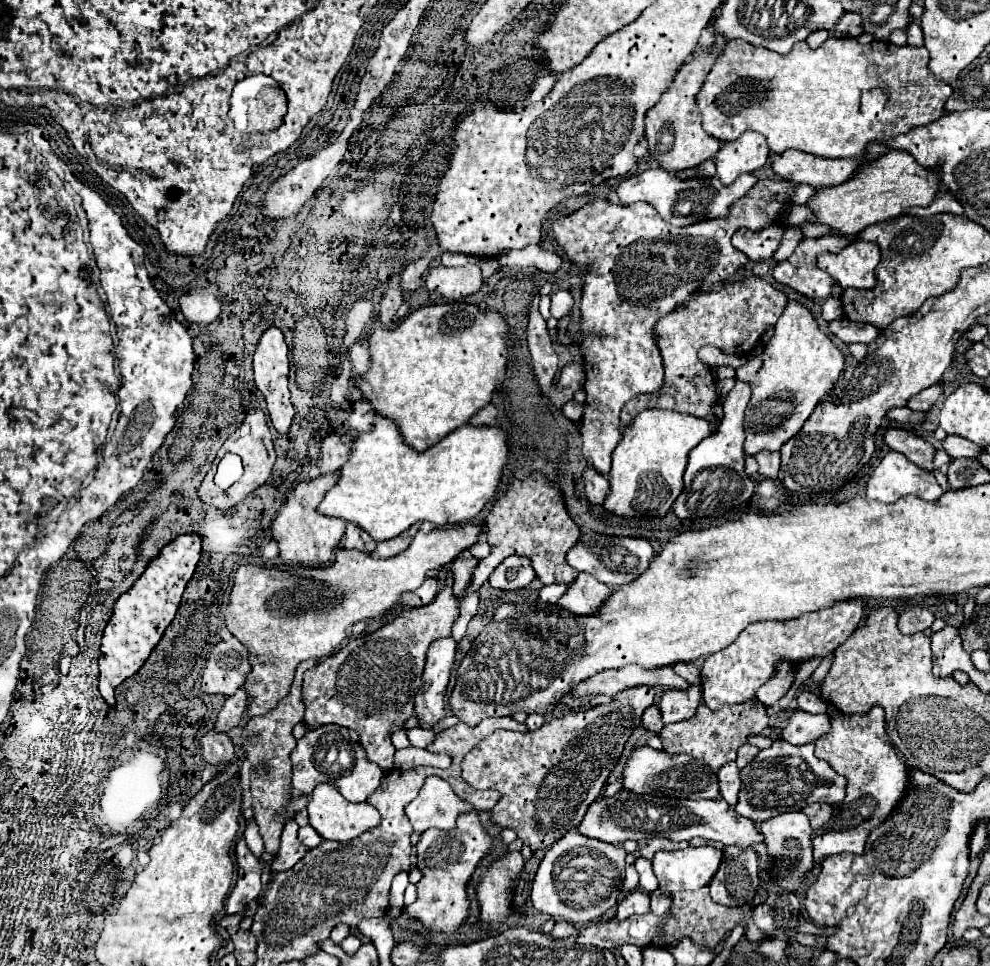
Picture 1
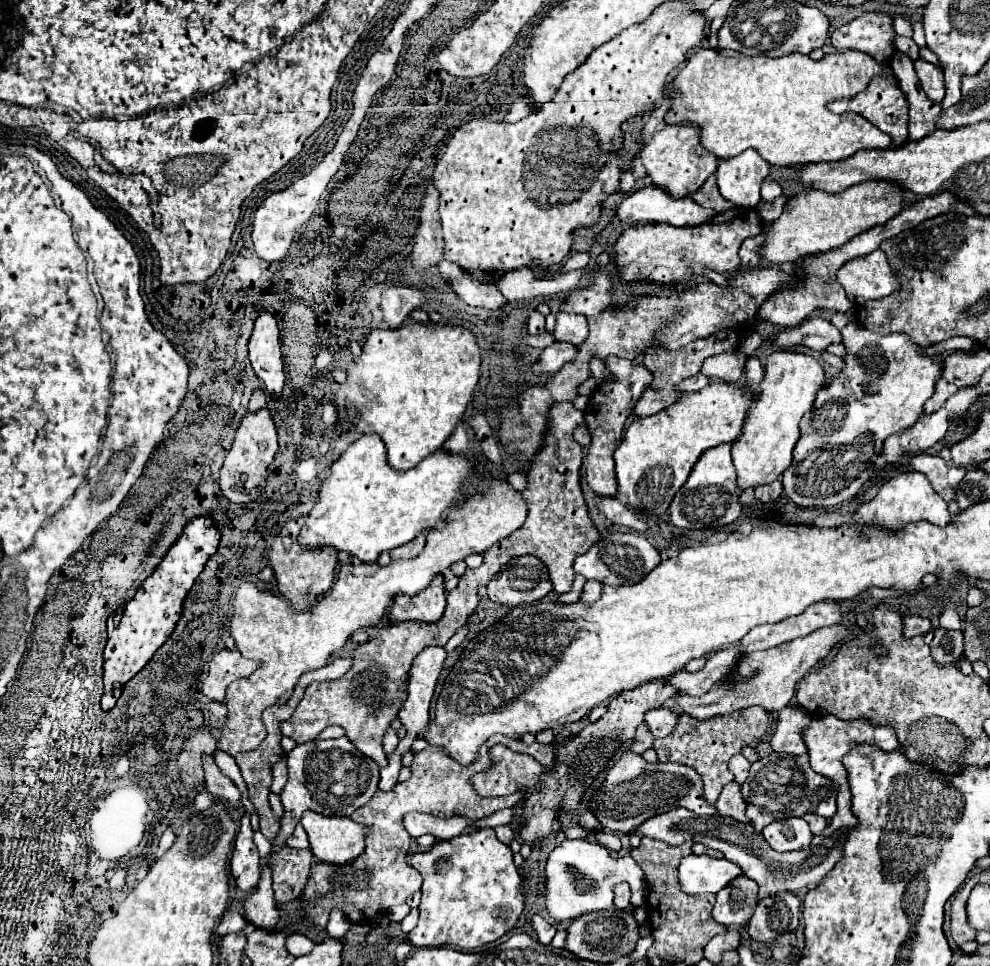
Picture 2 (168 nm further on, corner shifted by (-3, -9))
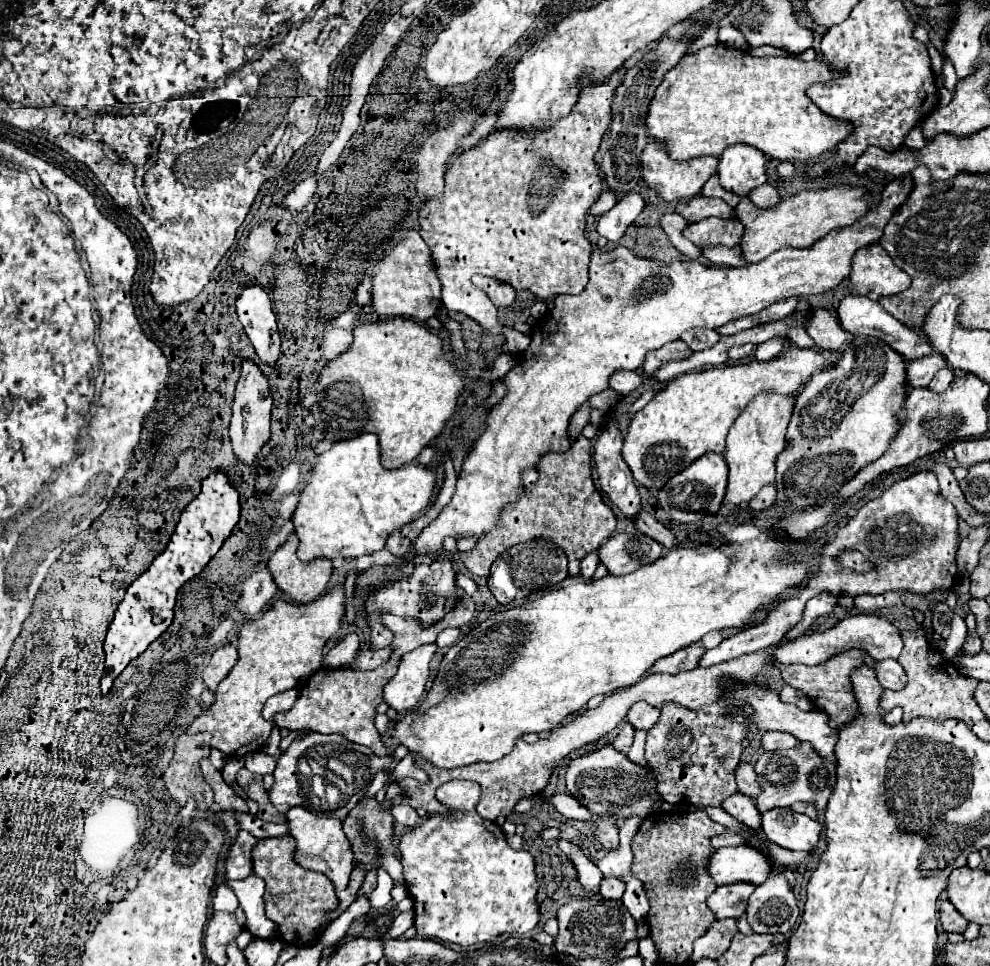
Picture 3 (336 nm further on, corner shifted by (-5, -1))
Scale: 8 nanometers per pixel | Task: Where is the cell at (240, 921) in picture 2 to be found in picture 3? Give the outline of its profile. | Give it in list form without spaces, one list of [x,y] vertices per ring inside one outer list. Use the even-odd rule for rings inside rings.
[[[222,883],[222,885],[218,885],[216,891],[214,891],[212,905],[214,905],[214,909],[218,909],[218,911],[234,913],[236,907],[238,907],[238,897],[234,895],[234,891],[232,891],[226,883]]]

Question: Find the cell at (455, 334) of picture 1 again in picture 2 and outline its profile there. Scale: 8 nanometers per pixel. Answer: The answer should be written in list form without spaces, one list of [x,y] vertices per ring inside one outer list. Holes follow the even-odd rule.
[[[408,323],[398,329],[374,329],[366,337],[362,355],[358,357],[356,365],[348,369],[348,379],[338,389],[334,403],[340,413],[340,423],[360,433],[378,433],[386,443],[388,463],[394,469],[406,471],[416,467],[432,451],[438,451],[444,445],[442,441],[446,441],[450,431],[454,431],[450,427],[456,427],[464,419],[466,407],[472,403],[472,395],[478,383],[478,371],[480,349],[474,333],[466,327],[440,323]]]

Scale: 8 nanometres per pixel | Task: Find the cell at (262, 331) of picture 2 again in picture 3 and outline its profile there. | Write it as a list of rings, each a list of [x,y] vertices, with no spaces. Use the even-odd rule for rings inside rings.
[[[260,285],[246,287],[236,299],[236,315],[258,357],[274,365],[280,351],[280,335],[268,293]]]

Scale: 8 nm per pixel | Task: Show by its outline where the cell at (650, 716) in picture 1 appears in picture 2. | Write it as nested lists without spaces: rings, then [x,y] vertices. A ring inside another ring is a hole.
[[[642,723],[642,725],[636,729],[636,739],[634,739],[632,751],[634,751],[634,753],[644,753],[644,751],[652,749],[652,745],[654,745],[654,735],[650,733],[648,725]]]

